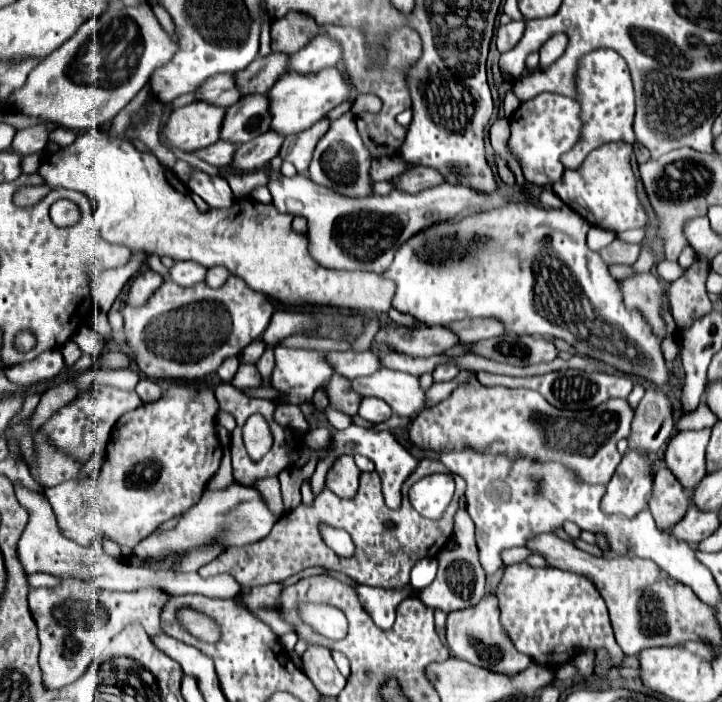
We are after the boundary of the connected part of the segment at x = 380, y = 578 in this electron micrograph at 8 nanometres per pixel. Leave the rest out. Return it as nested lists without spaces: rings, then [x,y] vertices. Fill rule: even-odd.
[[[422,459],[412,471],[412,475],[404,481],[402,487],[402,505],[398,509],[390,509],[384,503],[382,491],[380,491],[380,477],[376,471],[362,473],[360,475],[360,489],[354,499],[340,499],[328,487],[322,487],[322,491],[314,497],[312,505],[298,505],[296,509],[288,511],[282,519],[278,519],[276,527],[272,531],[248,545],[248,547],[230,547],[214,559],[212,563],[204,565],[198,573],[202,577],[210,577],[216,573],[230,573],[242,587],[256,587],[256,585],[268,585],[284,581],[308,567],[326,567],[332,571],[340,571],[354,579],[356,583],[364,583],[370,587],[382,587],[382,589],[394,589],[394,587],[406,587],[410,583],[410,569],[414,563],[422,557],[428,557],[430,551],[436,549],[436,543],[440,539],[440,549],[446,547],[446,543],[452,537],[454,531],[454,513],[458,511],[458,499],[464,495],[464,479],[454,477],[456,481],[456,493],[454,493],[454,505],[448,507],[444,517],[440,521],[428,521],[416,511],[412,511],[408,503],[408,489],[422,477],[432,475],[436,471],[446,471],[446,467],[438,459]],[[326,523],[336,529],[344,529],[350,533],[356,551],[352,557],[340,557],[336,555],[320,535],[320,525]],[[386,523],[394,523],[394,527],[386,527]]]

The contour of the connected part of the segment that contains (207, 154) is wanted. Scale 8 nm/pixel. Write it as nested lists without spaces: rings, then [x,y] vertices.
[[[224,139],[216,141],[212,147],[204,147],[200,151],[196,151],[194,155],[202,157],[204,161],[208,161],[210,165],[216,165],[216,167],[228,167],[232,163],[232,155],[236,155],[236,143],[226,143]]]

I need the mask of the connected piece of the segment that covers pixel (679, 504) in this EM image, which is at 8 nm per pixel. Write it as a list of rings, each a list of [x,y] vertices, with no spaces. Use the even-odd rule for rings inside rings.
[[[660,467],[654,475],[654,489],[648,501],[648,509],[652,511],[658,527],[676,525],[688,511],[692,499],[692,491],[684,489],[682,483],[668,471],[668,467]]]

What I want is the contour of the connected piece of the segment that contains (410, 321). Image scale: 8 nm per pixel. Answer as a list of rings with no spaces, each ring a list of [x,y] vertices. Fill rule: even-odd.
[[[390,309],[388,317],[390,317],[396,325],[402,325],[402,327],[418,327],[418,325],[420,325],[420,321],[418,321],[418,319],[414,319],[412,315],[400,313],[400,311],[396,311],[396,309]]]

